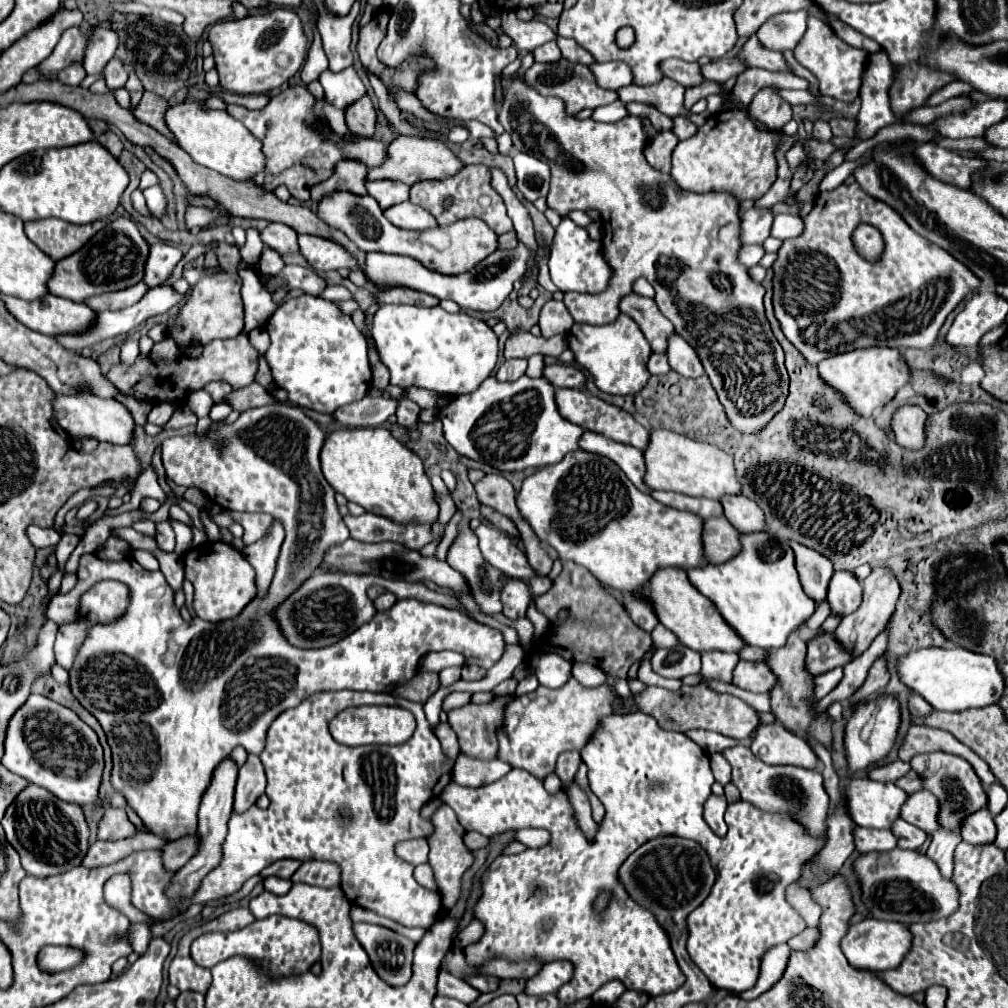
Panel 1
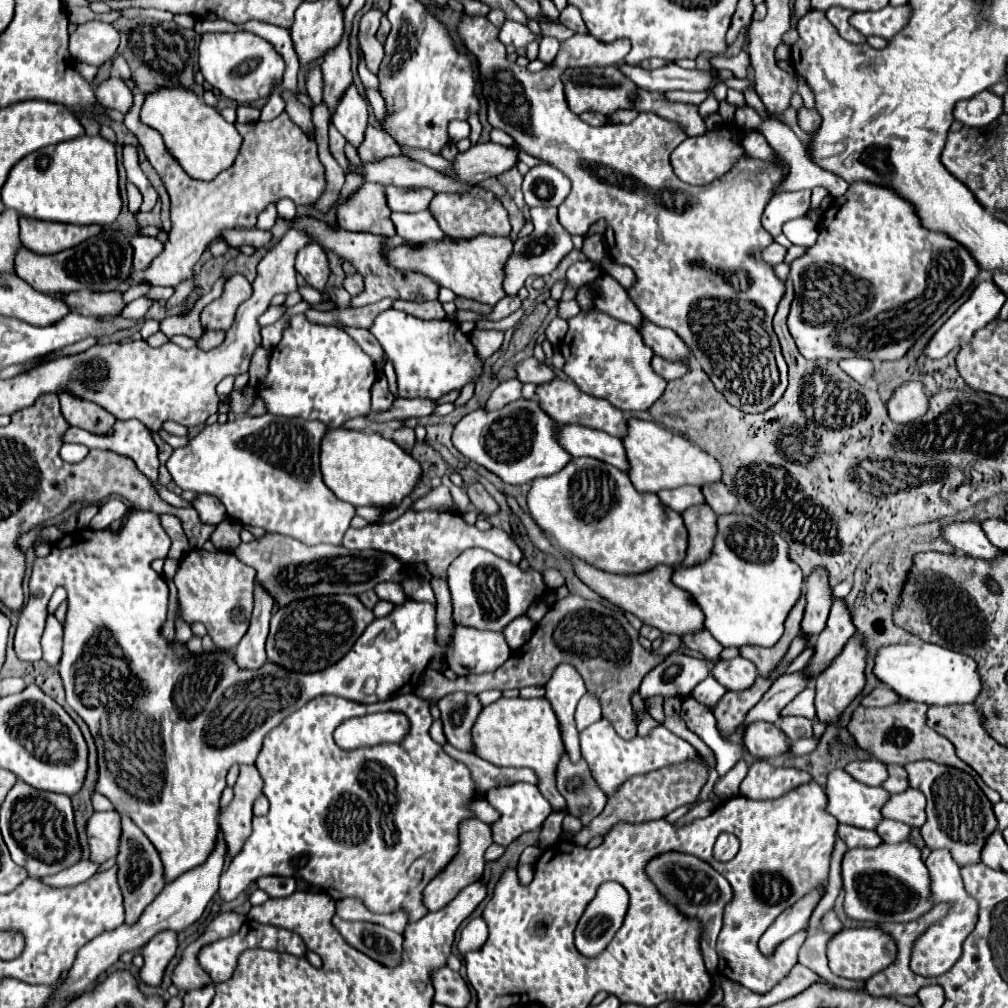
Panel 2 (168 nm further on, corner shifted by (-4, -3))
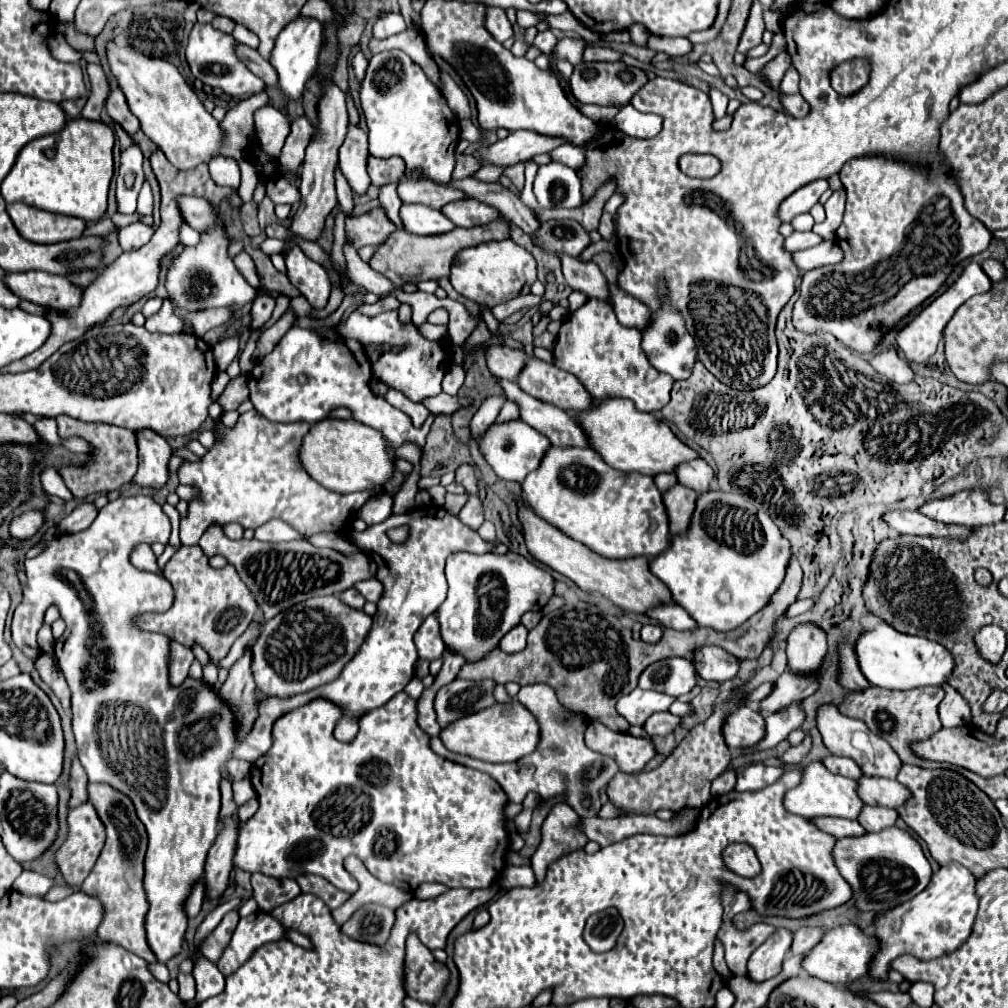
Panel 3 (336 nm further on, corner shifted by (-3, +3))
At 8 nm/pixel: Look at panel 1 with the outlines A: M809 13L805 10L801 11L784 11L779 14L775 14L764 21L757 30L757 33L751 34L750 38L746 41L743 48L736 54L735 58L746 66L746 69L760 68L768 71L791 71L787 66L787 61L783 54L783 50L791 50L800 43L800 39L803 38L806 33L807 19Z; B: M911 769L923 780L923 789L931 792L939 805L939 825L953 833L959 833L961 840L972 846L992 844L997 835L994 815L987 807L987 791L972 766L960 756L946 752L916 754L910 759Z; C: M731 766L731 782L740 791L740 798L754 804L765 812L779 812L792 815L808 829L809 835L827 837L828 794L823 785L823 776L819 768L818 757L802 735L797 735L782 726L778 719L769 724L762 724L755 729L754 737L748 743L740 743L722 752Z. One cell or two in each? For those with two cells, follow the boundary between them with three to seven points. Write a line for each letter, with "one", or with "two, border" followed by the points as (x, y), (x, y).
A: two, border (757, 33), (757, 39), (764, 46), (777, 50), (780, 53)
B: two, border (986, 807), (984, 806), (969, 814), (960, 824), (960, 833)
C: two, border (749, 744), (749, 749), (765, 763), (818, 768)

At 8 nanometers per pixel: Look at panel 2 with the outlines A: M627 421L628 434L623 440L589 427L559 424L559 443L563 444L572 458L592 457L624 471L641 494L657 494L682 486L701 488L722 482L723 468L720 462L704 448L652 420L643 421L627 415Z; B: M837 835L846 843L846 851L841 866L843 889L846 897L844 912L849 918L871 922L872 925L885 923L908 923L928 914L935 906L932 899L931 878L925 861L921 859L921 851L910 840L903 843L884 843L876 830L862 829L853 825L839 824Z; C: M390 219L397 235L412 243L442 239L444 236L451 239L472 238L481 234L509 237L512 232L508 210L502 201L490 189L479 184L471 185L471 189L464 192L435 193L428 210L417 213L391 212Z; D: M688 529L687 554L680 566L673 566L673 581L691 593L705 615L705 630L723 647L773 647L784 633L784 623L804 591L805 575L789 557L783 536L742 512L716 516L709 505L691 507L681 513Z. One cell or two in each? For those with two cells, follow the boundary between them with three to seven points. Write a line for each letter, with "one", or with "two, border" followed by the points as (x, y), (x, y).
A: two, border (622, 440), (621, 442), (629, 463), (627, 472)
B: two, border (883, 842), (875, 847), (857, 847), (848, 850)
C: two, border (426, 210), (433, 216), (444, 235)
D: two, border (718, 516), (716, 520), (717, 534), (709, 556), (702, 562), (692, 566), (680, 566)

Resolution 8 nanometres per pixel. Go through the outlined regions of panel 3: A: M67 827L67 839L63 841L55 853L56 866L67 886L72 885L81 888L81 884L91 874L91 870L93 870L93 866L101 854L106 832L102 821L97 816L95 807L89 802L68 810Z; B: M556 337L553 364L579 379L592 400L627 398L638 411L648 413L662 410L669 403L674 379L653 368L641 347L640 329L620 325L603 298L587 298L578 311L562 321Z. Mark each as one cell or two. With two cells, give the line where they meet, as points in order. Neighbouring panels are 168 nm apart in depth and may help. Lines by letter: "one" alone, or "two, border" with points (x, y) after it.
A: one
B: one

